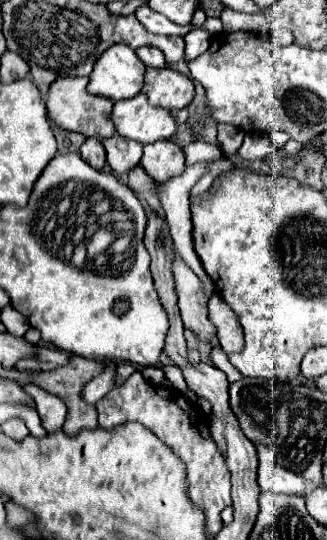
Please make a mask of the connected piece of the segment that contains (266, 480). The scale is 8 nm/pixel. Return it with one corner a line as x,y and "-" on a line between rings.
257,446
259,454
259,486
261,490
271,490
275,494
297,494
303,496
307,490
305,480
279,466
273,460
273,450
267,446

